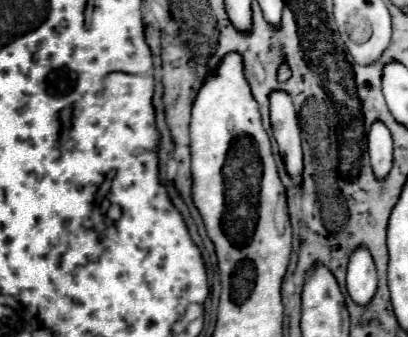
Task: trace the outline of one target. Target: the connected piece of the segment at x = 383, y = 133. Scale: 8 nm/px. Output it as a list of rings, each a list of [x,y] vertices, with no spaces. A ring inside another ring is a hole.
[[[382,122],[372,124],[370,134],[368,134],[368,152],[370,152],[370,164],[374,170],[374,176],[378,180],[386,178],[390,174],[392,166],[392,136],[388,128]]]

